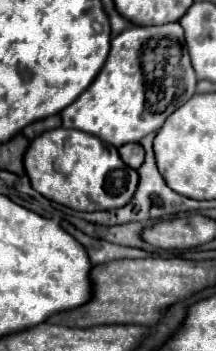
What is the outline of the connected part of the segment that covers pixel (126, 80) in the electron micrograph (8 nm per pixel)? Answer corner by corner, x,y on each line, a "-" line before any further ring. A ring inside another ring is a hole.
179,23
159,27
131,27
111,39
109,57
85,93
61,111
63,127
79,129
101,141
121,147
159,131
163,121
195,95
197,75
-
169,71
169,107
167,107

